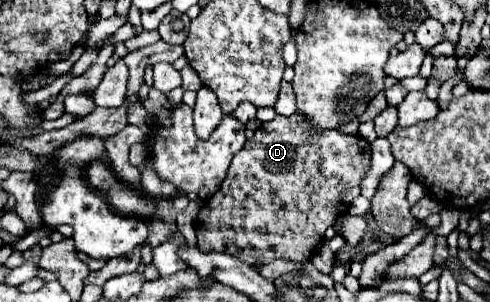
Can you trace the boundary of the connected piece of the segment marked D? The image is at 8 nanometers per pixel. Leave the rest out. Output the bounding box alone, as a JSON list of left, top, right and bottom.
[196,113,370,265]

